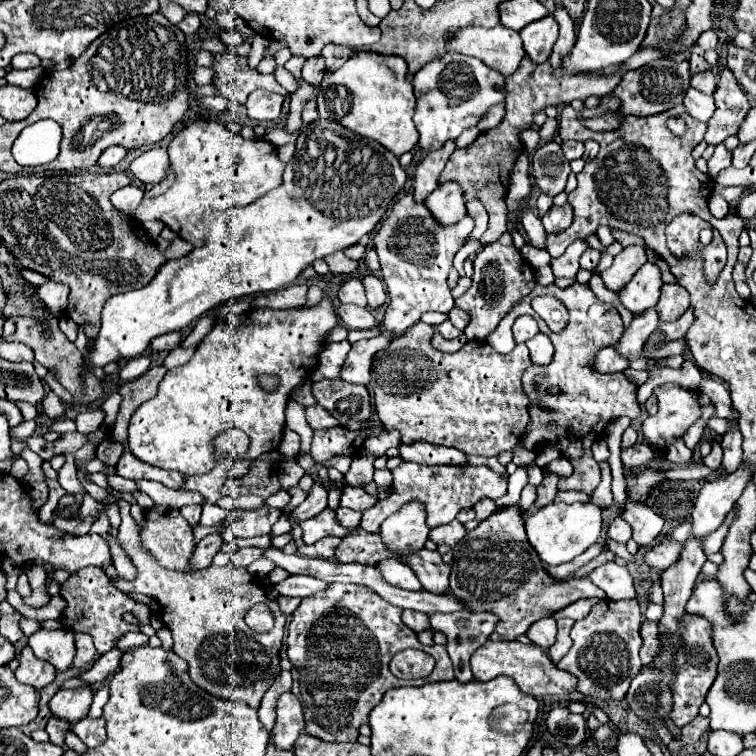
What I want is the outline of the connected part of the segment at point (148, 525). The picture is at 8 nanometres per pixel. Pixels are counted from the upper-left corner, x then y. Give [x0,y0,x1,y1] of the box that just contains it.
[138,505,196,573]

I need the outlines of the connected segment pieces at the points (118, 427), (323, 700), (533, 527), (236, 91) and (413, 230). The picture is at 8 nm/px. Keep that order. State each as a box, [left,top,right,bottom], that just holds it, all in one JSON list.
[[110,365,166,443],[288,583,454,743],[524,503,602,565],[212,51,288,105],[340,193,474,385]]

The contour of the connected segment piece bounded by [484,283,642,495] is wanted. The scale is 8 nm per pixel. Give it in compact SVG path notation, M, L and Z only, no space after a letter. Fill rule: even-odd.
M536 283L536 287L530 291L530 295L520 299L520 303L516 303L508 311L508 315L504 315L504 319L498 323L498 327L484 341L490 347L494 347L498 353L512 351L512 347L514 347L512 325L520 315L532 315L538 321L540 331L546 333L554 345L554 357L548 365L530 365L526 369L526 373L522 375L522 389L530 397L530 401L536 401L536 399L544 401L554 409L554 413L544 413L544 411L538 411L534 405L530 405L528 407L530 423L520 441L522 441L524 449L528 449L528 451L536 451L538 447L554 447L562 453L564 459L568 459L572 463L574 473L570 477L562 477L558 481L558 491L582 491L586 495L592 495L592 491L600 483L600 467L598 467L596 459L592 457L594 441L598 441L602 437L602 433L610 421L614 421L622 415L636 419L642 411L638 405L638 399L636 399L638 387L632 381L628 381L624 377L624 373L598 373L594 369L596 353L604 347L614 347L624 333L620 313L612 303L600 301L588 285L574 283L566 289L560 289L554 283L546 285L546 287ZM538 295L558 297L566 305L570 319L562 331L558 331L558 333L550 331L550 327L544 321L540 321L540 315L534 313L534 309L530 307L530 299L538 297ZM538 375L542 375L544 381L536 387L534 377L538 377ZM550 387L560 387L562 393L548 395Z

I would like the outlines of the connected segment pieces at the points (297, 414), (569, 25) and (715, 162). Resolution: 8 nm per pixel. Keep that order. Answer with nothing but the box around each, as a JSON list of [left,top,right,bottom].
[[286,401,314,453],[548,7,576,69],[710,143,732,179]]

